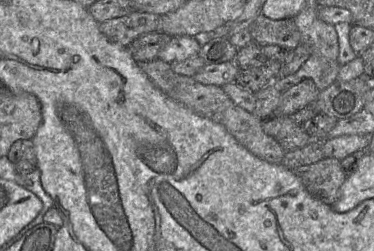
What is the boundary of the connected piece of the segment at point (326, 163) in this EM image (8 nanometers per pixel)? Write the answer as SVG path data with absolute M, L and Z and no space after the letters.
M323 158L314 164L292 171L313 197L330 206L338 199L340 188L348 175L341 161L335 158Z

